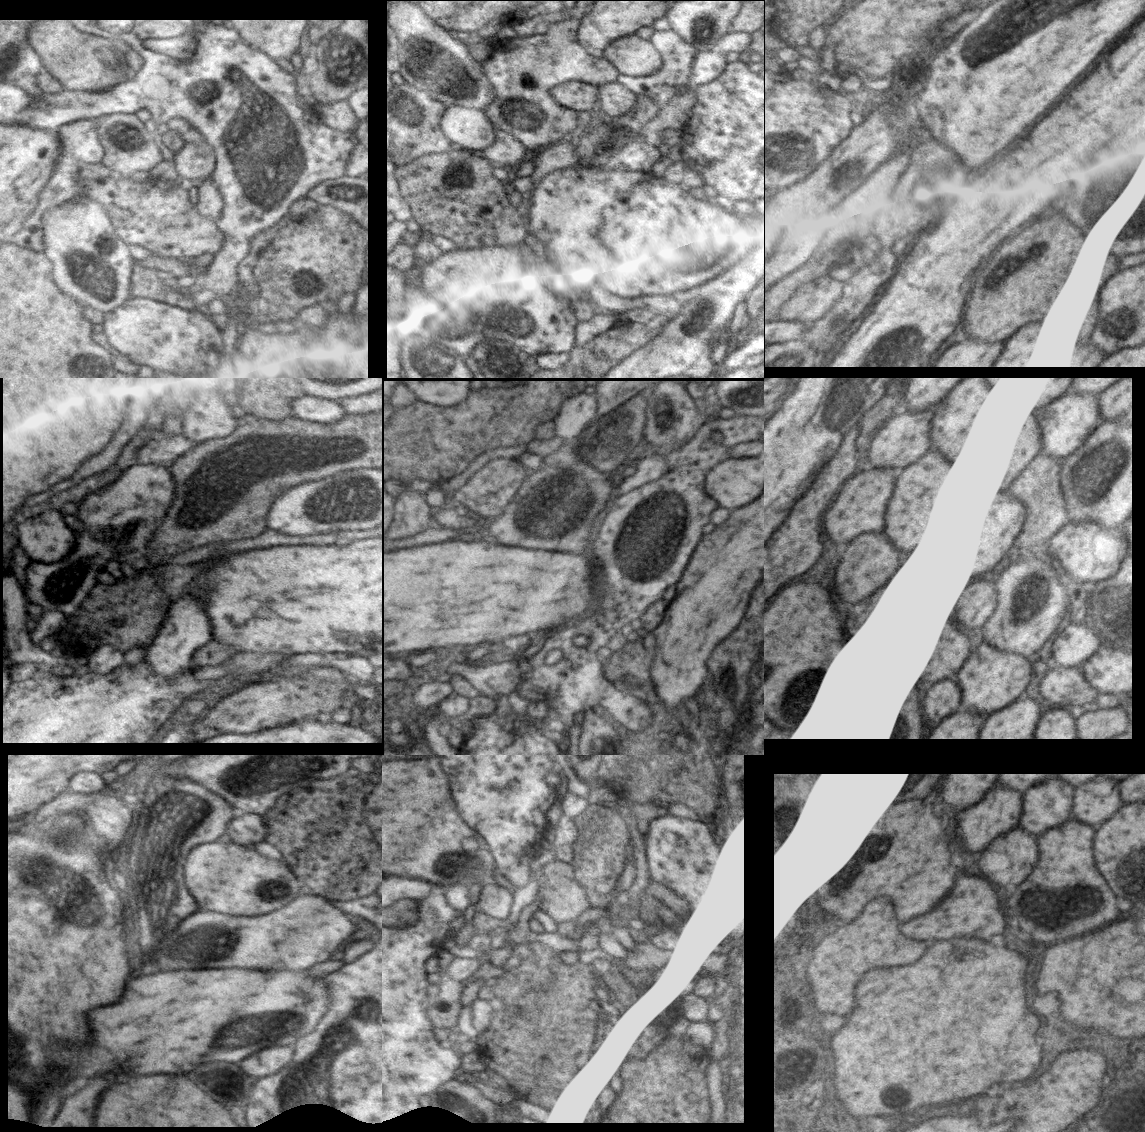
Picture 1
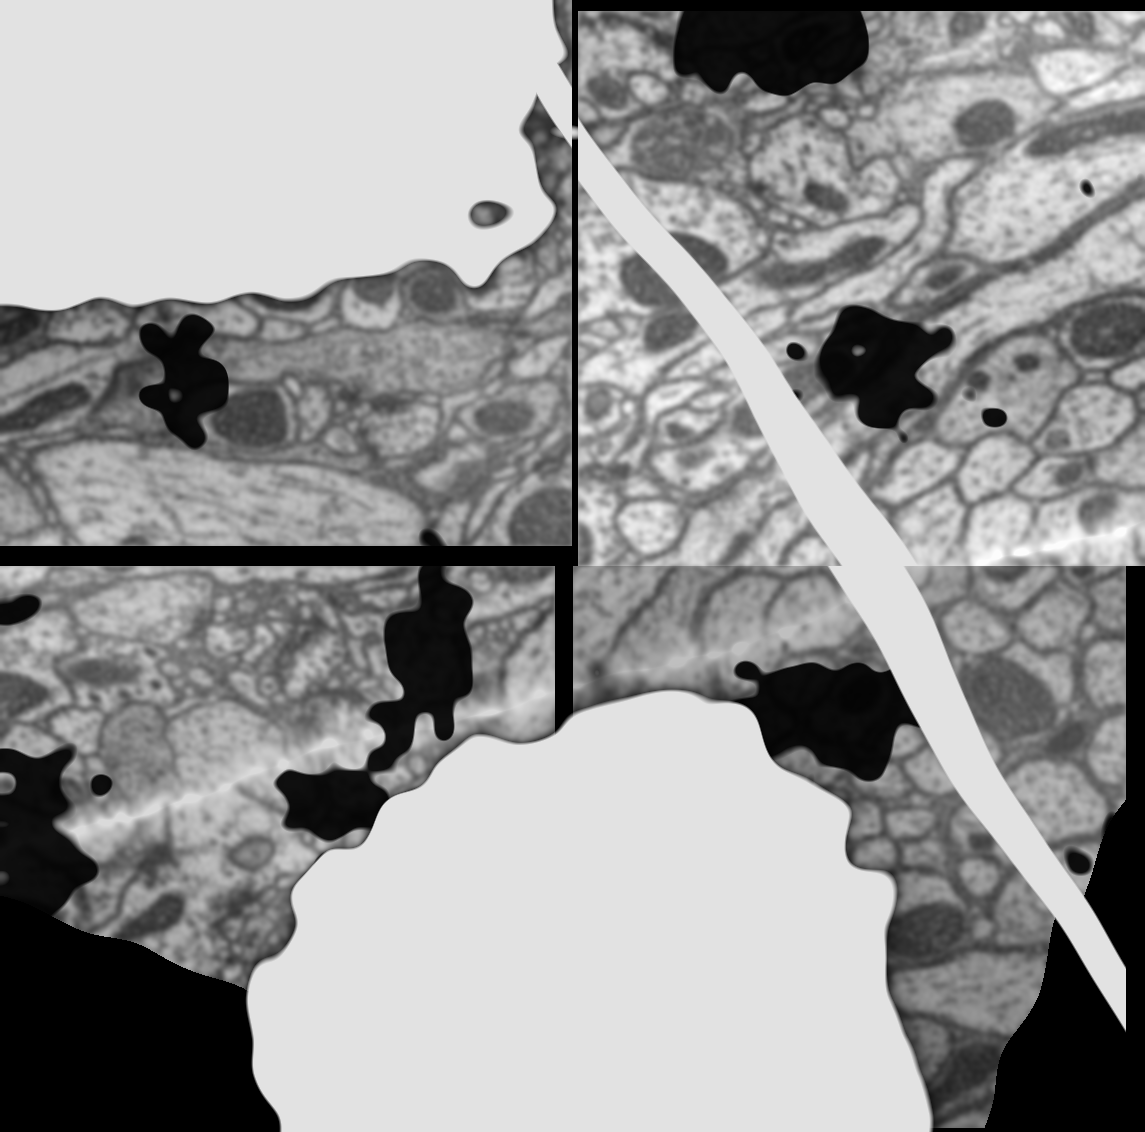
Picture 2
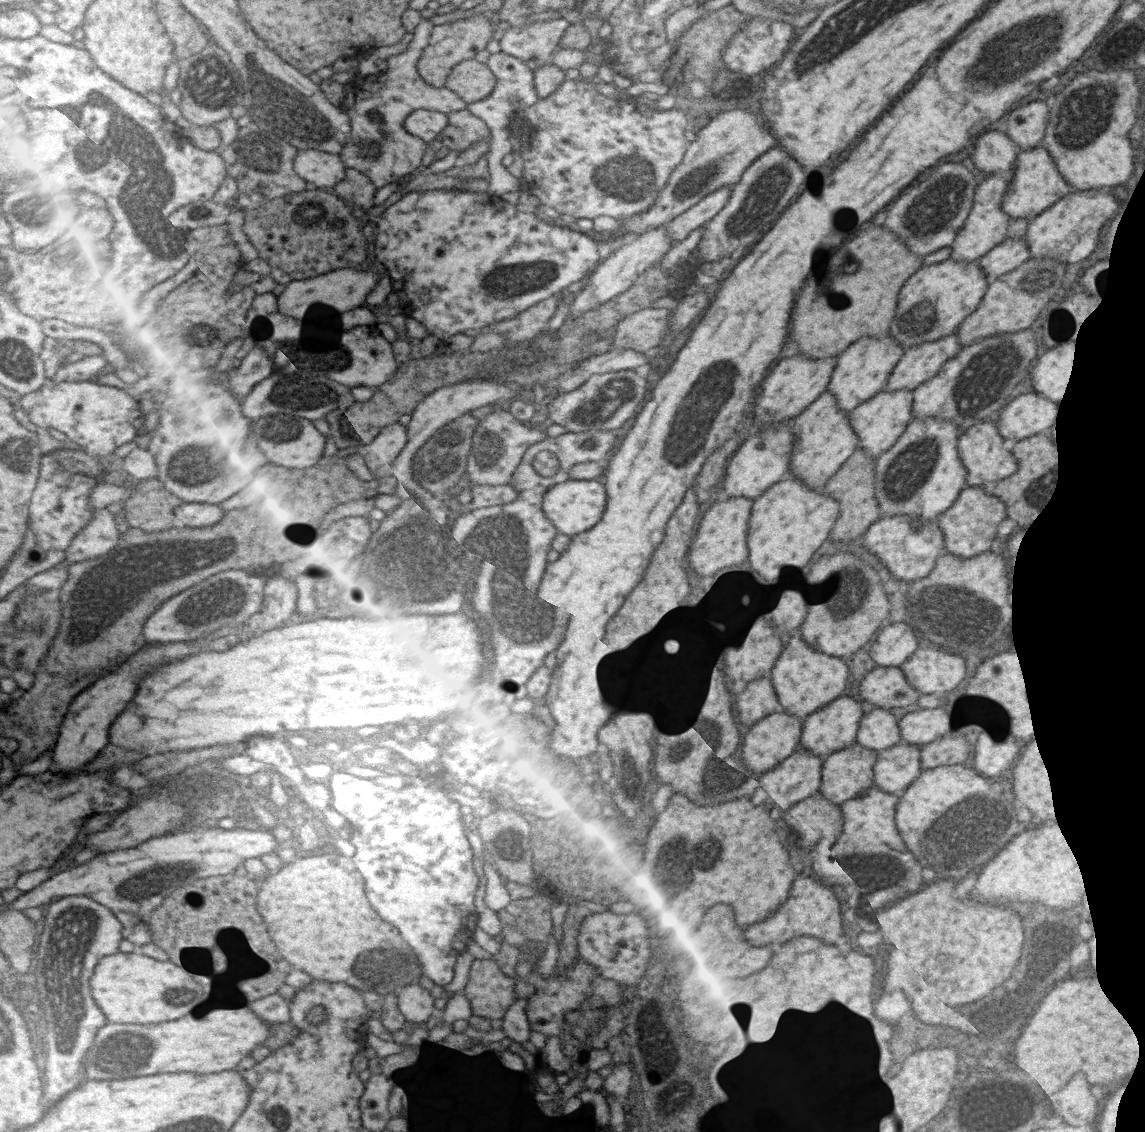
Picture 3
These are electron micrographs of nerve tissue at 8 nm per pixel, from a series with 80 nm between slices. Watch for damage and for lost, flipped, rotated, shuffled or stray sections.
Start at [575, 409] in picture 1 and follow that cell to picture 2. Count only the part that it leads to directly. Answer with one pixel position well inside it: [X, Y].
[548, 352]

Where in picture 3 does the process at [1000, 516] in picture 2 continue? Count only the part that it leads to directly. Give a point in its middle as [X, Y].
[879, 423]

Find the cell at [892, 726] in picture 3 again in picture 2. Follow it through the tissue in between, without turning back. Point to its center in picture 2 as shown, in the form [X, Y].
[861, 820]

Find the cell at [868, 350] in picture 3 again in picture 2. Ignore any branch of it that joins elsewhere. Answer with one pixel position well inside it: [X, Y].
[991, 464]

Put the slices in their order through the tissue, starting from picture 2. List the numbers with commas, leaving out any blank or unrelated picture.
2, 1, 3

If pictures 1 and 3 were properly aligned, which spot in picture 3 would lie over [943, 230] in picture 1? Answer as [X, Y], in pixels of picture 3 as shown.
[757, 257]

